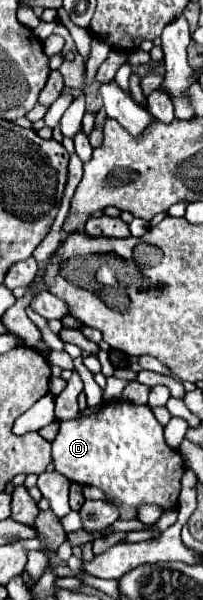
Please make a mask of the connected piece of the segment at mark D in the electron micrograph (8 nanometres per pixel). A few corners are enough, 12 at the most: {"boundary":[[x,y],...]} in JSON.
{"boundary":[[150,406],[60,422],[52,464],[120,520],[176,510],[186,472]]}

